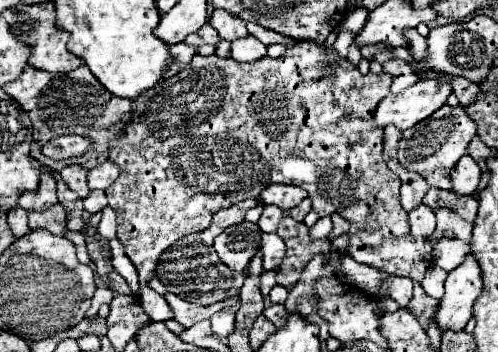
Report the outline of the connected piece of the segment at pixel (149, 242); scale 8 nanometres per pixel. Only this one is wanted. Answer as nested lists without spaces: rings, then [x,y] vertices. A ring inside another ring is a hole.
[[[298,41],[294,47],[286,49],[286,53],[278,59],[262,57],[262,59],[250,61],[250,63],[238,63],[234,59],[220,59],[216,55],[210,55],[210,57],[194,55],[194,59],[188,63],[188,67],[182,69],[178,75],[160,81],[160,85],[156,85],[156,89],[148,89],[148,93],[142,93],[140,97],[136,97],[132,121],[128,123],[128,129],[110,145],[110,159],[120,165],[122,173],[106,189],[106,197],[108,197],[108,205],[118,213],[118,239],[124,245],[128,259],[138,269],[138,275],[140,275],[138,299],[140,299],[140,305],[144,307],[144,311],[150,315],[150,319],[152,321],[166,321],[172,317],[172,309],[166,303],[166,299],[148,287],[148,279],[152,279],[156,275],[156,265],[158,265],[160,255],[180,237],[208,229],[216,211],[230,207],[234,203],[240,203],[244,199],[258,199],[260,191],[264,187],[268,187],[270,183],[290,183],[290,185],[304,187],[308,191],[308,197],[312,199],[312,209],[320,217],[332,215],[334,211],[344,215],[350,221],[348,253],[356,261],[370,265],[370,267],[376,267],[380,271],[392,273],[392,275],[402,275],[402,277],[410,277],[414,281],[422,281],[424,273],[432,265],[432,245],[428,239],[416,239],[410,235],[408,213],[402,209],[400,195],[398,195],[400,177],[396,177],[386,167],[386,163],[382,159],[382,129],[378,125],[372,125],[372,109],[376,109],[376,105],[390,93],[390,83],[392,83],[392,79],[386,73],[360,75],[360,71],[348,59],[342,59],[332,49],[328,51],[322,45],[316,45],[312,41]]]

